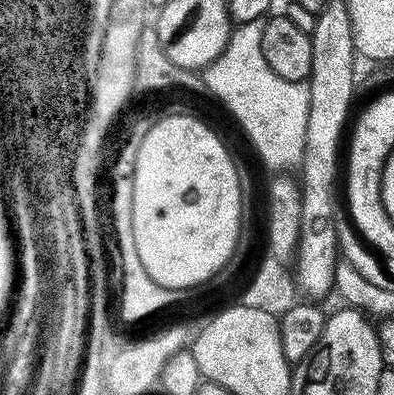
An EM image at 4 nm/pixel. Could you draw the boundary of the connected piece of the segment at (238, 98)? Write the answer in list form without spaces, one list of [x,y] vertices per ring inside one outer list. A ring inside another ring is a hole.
[[[257,19],[233,28],[229,45],[222,51],[220,58],[207,66],[202,73],[202,83],[236,117],[263,163],[272,171],[290,171],[305,157],[307,127],[309,125],[310,86],[306,83],[285,81],[272,72],[272,67],[263,53],[264,22]]]

